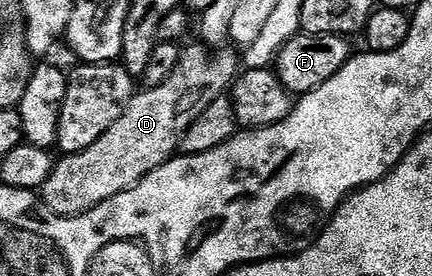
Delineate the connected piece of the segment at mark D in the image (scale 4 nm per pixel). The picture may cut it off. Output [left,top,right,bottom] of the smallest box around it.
[39,43,227,216]

